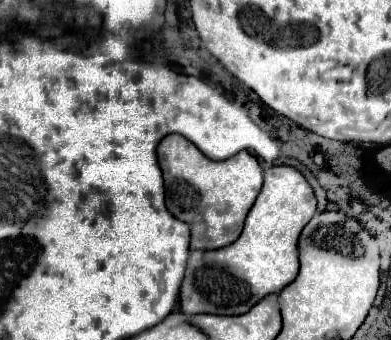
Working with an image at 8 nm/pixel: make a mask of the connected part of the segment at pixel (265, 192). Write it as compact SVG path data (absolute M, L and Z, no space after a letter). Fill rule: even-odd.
M291 166L265 170L265 184L247 214L241 236L219 250L193 250L179 292L183 314L245 314L261 298L279 294L299 272L297 238L317 212L313 188L301 172Z

